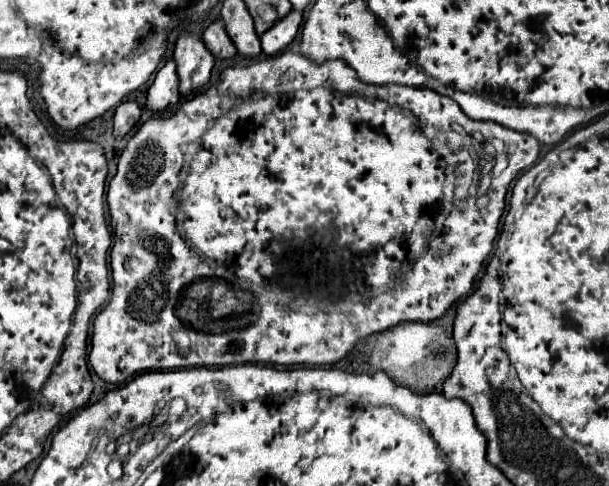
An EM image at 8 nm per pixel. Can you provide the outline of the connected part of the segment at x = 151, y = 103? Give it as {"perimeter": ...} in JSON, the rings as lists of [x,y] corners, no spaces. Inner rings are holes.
{"perimeter":[[[168,58],[166,66],[156,74],[156,80],[148,90],[148,108],[152,108],[154,112],[170,110],[180,100],[178,86],[180,76],[176,72],[176,62],[174,58]]]}

